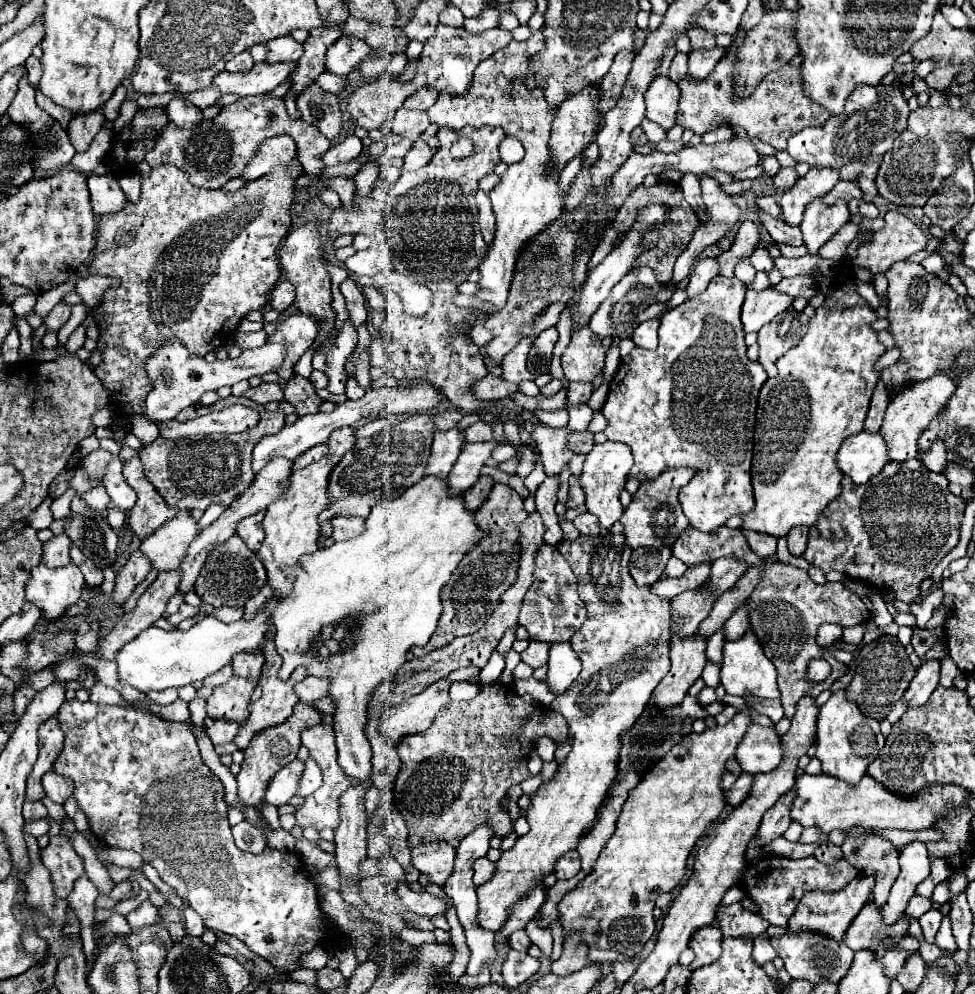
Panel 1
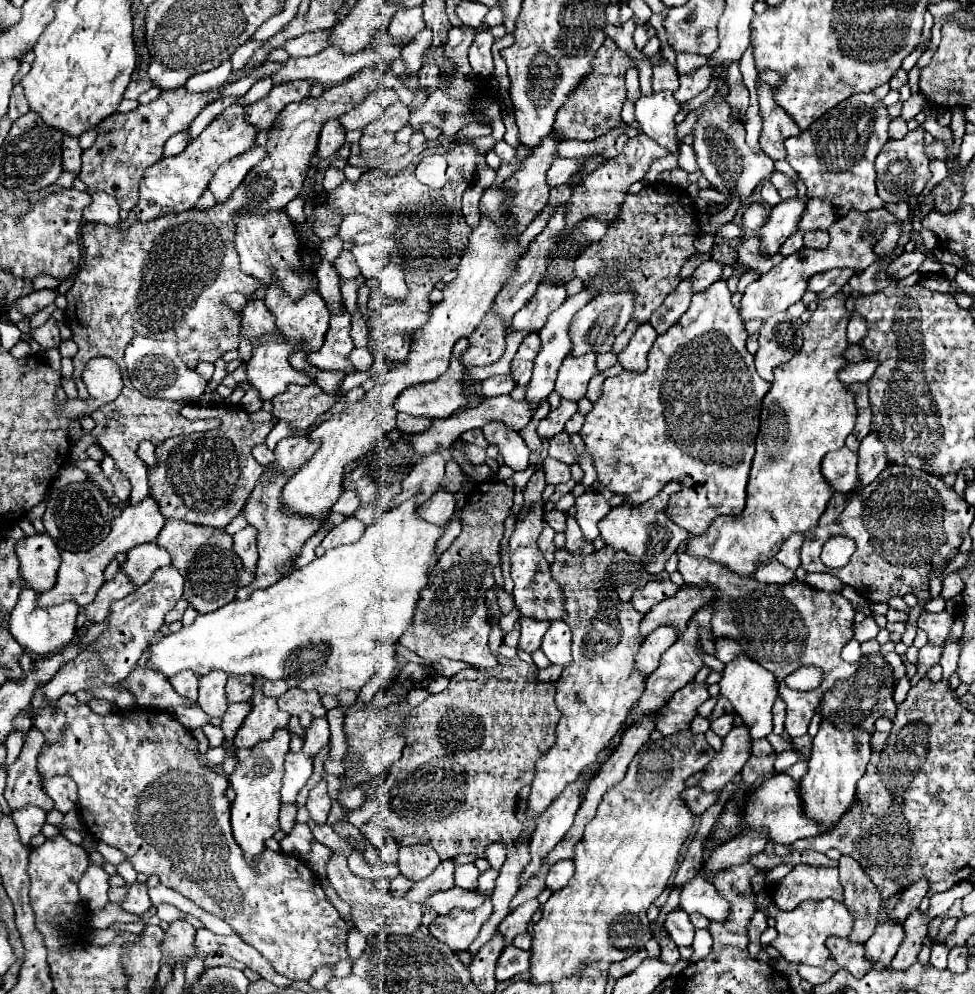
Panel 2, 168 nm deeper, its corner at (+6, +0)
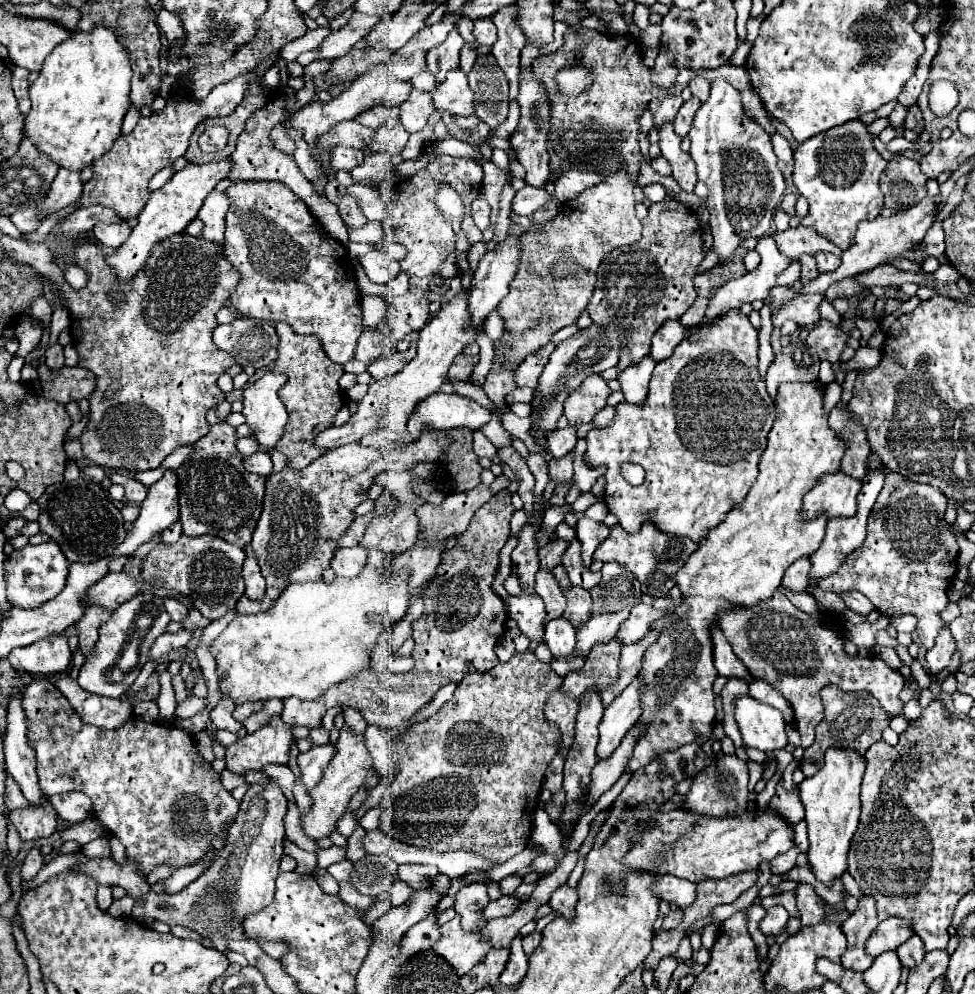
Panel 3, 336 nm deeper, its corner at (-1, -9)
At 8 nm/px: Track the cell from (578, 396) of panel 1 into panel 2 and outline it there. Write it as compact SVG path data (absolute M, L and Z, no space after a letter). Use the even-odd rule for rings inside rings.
M561 398L559 408L551 410L551 412L547 414L547 418L543 418L543 420L541 420L539 430L537 430L537 432L539 432L539 436L553 438L555 434L563 432L565 422L567 422L575 412L577 412L577 402L571 402L571 400L567 400L567 398Z

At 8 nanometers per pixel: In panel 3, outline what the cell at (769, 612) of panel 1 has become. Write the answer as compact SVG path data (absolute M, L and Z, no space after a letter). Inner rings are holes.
M778 593L750 609L724 611L720 617L720 627L732 645L732 651L748 667L750 675L764 679L784 699L788 699L804 749L814 743L814 727L824 717L820 689L826 685L838 685L846 693L872 693L890 715L902 711L904 705L898 699L898 693L904 687L902 673L890 669L877 656L848 655L844 651L844 629L840 627L838 617L832 615L830 623L828 617L814 621L806 613L798 611L784 593Z

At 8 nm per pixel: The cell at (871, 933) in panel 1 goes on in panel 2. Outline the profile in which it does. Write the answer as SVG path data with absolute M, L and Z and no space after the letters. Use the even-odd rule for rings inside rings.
M827 938L827 948L837 964L849 970L855 978L863 978L871 970L871 962L865 956L865 944L851 942L849 938Z

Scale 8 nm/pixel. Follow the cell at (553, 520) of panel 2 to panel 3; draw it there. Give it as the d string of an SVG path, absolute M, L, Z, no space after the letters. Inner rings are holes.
M556 539L556 541L548 543L548 545L544 545L544 547L538 551L540 569L550 571L550 569L554 569L556 565L560 565L560 557L562 557L562 553L566 551L566 547L568 547L568 543L562 541L562 539Z

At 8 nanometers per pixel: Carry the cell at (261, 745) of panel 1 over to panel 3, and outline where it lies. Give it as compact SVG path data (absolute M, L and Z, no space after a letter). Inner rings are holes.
M274 779L266 787L250 785L240 803L236 821L230 827L228 837L210 869L174 895L148 891L134 903L132 917L182 925L196 931L202 945L210 941L206 947L228 953L230 941L246 939L242 931L242 919L262 911L274 899L274 881L278 877L278 865L284 855L284 815L286 797ZM272 861L276 861L276 869Z

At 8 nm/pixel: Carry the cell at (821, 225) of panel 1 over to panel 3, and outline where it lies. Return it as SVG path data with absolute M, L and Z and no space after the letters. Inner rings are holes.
M816 253L816 263L818 263L818 271L836 271L840 267L840 257L834 257L832 253Z

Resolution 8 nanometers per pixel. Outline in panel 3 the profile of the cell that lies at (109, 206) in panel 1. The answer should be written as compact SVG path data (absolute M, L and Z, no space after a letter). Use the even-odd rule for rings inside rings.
M98 223L94 227L94 237L106 245L106 247L120 247L132 233L132 229L128 227L128 223L120 223L120 225L106 225L106 223Z

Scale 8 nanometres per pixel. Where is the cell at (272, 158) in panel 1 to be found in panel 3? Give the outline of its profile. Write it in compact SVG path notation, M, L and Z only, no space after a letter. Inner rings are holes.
M212 191L204 205L202 205L202 211L198 211L198 219L204 223L202 227L202 237L210 243L216 243L218 247L224 247L224 229L226 229L226 211L228 211L228 197L226 197L226 191L218 193L218 191Z

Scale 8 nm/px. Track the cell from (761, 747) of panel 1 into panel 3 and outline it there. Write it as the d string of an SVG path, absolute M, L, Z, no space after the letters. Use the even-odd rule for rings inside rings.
M736 755L718 757L700 775L692 779L692 787L684 799L684 809L708 817L734 817L748 809L748 765Z

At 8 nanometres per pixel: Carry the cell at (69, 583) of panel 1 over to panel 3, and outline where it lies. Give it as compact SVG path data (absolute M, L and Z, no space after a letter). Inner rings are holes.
M52 635L50 639L36 641L28 647L10 651L8 661L16 673L22 675L56 675L64 673L70 665L72 653L64 635Z

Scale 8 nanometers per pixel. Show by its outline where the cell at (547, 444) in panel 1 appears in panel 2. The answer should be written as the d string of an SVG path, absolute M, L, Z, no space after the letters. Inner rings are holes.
M545 458L543 464L541 464L541 470L545 472L545 480L547 484L561 484L561 482L567 482L571 478L571 470L567 464L559 462L559 460L553 460L553 458Z

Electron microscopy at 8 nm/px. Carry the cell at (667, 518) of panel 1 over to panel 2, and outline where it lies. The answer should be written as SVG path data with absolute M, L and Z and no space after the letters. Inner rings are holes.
M669 482L663 486L663 490L651 500L633 506L629 502L623 502L619 506L615 506L601 522L599 522L599 530L601 536L605 538L607 544L611 544L615 550L625 550L627 554L637 556L651 574L657 574L661 570L665 570L665 562L677 552L679 544L689 536L687 530L683 530L681 526L677 526L667 514L667 501L673 492L681 490L679 482Z

